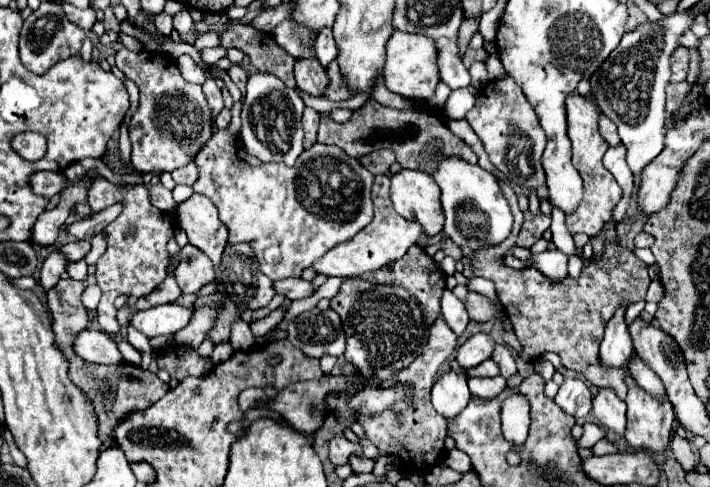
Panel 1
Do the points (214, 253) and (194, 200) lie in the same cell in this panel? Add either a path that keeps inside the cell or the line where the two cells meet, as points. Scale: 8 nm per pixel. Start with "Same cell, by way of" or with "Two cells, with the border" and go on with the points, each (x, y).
Same cell, by way of (213, 253)

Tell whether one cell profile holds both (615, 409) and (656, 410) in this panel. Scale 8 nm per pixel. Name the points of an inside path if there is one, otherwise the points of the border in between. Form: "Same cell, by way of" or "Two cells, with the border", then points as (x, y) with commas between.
Two cells, with the border (624, 437), (627, 426), (627, 406), (625, 400)

